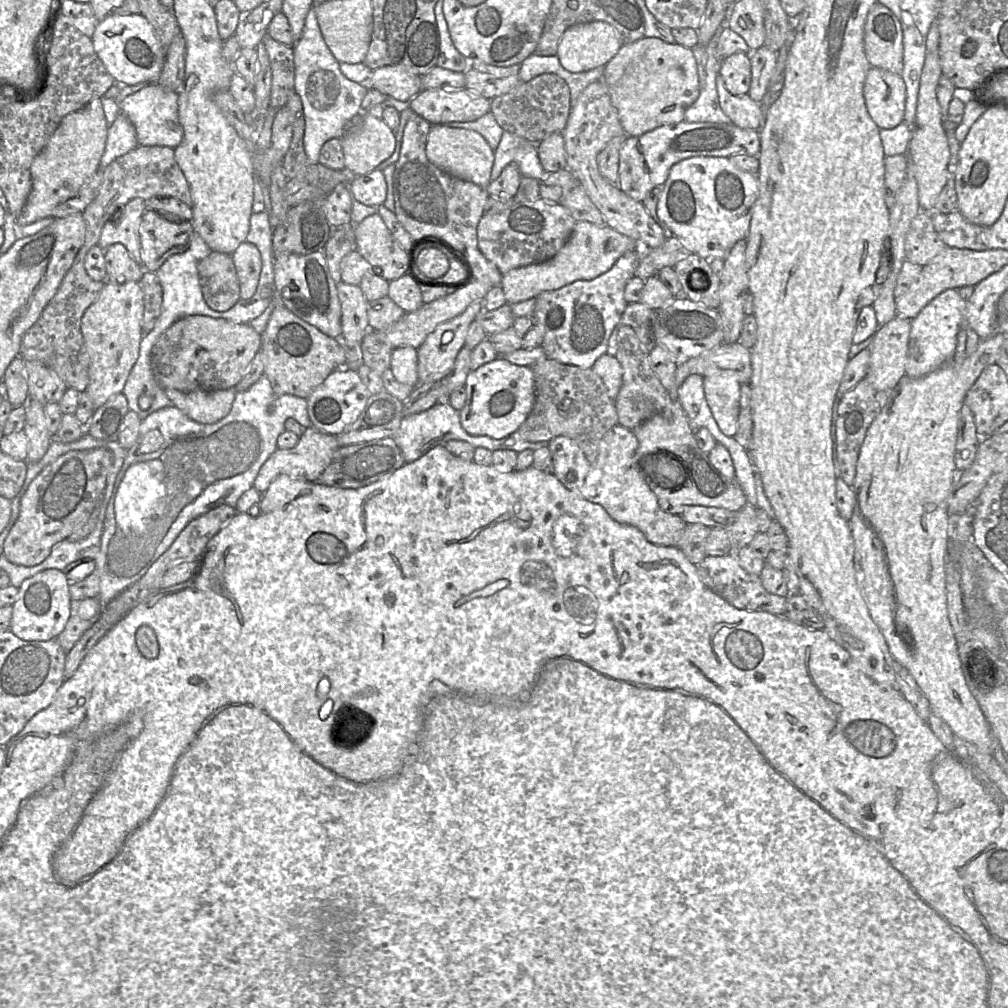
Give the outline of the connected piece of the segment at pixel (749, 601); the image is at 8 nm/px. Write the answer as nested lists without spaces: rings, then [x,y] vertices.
[[[736,553],[727,556],[707,556],[696,567],[705,586],[735,608],[757,611],[765,603],[768,592],[763,587],[760,577],[746,572],[740,566]]]

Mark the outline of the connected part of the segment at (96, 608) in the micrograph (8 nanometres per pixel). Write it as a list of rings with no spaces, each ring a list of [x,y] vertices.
[[[71,599],[70,617],[64,630],[57,636],[57,641],[65,652],[69,652],[83,633],[99,619],[103,605],[99,599]]]

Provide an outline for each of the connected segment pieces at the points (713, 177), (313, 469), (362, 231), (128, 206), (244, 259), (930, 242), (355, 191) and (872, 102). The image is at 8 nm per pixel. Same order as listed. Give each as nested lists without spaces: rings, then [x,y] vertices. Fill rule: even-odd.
[[[690,157],[671,167],[657,215],[692,253],[705,259],[725,259],[737,241],[747,239],[757,197],[758,174],[736,168],[728,157]]]
[[[314,427],[306,428],[300,436],[299,442],[292,449],[277,449],[260,468],[253,487],[261,494],[264,493],[270,483],[280,475],[287,475],[292,479],[316,482],[322,472],[331,463],[335,452],[340,445],[336,436],[321,432]]]
[[[378,213],[370,215],[354,225],[355,250],[372,266],[380,267],[380,276],[387,281],[397,280],[406,272],[407,252],[385,225]]]
[[[134,198],[119,207],[118,214],[109,219],[101,232],[98,246],[106,249],[114,243],[123,244],[131,257],[143,266],[140,244],[140,225],[147,209],[146,201]]]
[[[247,241],[241,243],[231,254],[239,281],[240,297],[251,299],[256,293],[262,270],[258,248]]]
[[[919,212],[905,240],[906,259],[921,266],[927,265],[947,247],[935,231],[931,213]]]
[[[372,172],[355,176],[348,186],[354,200],[367,206],[381,206],[387,194],[387,184],[383,172]]]
[[[870,67],[863,93],[868,113],[879,129],[894,129],[903,123],[906,85],[901,75]]]

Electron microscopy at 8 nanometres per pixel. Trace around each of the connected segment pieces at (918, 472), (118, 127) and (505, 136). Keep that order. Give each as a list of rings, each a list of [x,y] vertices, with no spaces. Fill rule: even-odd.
[[[997,334],[989,339],[981,340],[976,351],[961,363],[950,361],[942,367],[930,372],[920,378],[909,378],[904,376],[897,388],[892,392],[891,397],[879,415],[871,423],[867,430],[864,442],[861,446],[854,483],[853,514],[849,521],[855,547],[855,564],[857,566],[859,579],[861,582],[863,595],[865,597],[869,612],[876,625],[881,630],[895,661],[906,668],[917,685],[924,693],[930,703],[931,713],[941,718],[951,728],[954,736],[959,737],[972,745],[979,751],[992,755],[992,730],[986,720],[977,700],[972,695],[963,675],[961,661],[957,651],[956,638],[951,626],[947,609],[946,590],[946,553],[948,547],[948,526],[949,514],[947,510],[948,498],[952,486],[958,474],[955,465],[956,441],[958,433],[958,420],[961,407],[970,388],[974,385],[982,371],[989,365],[996,363],[1000,353],[1000,348],[1005,341],[1007,334]]]
[[[119,114],[108,127],[104,153],[100,160],[100,169],[105,169],[116,158],[139,146],[136,130],[125,114]]]
[[[504,131],[494,152],[491,177],[499,177],[510,163],[516,163],[522,177],[540,180],[546,171],[543,169],[537,152],[538,143],[531,143],[515,134]]]

